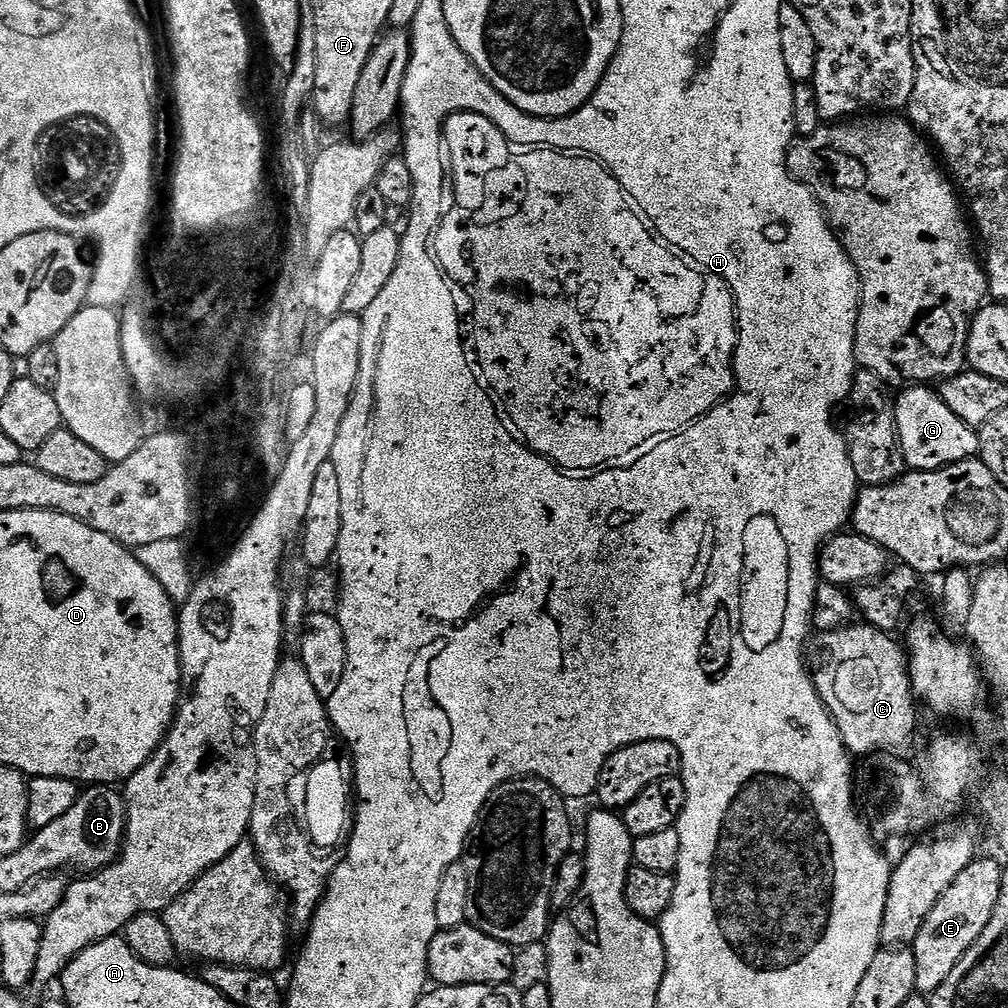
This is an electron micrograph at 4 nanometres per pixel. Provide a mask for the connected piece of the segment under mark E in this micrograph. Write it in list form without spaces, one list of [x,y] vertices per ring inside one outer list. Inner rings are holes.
[[[977,858],[958,874],[958,879],[950,885],[950,890],[938,898],[934,910],[922,922],[922,930],[918,930],[918,938],[914,938],[911,950],[914,954],[914,976],[916,992],[931,994],[950,978],[954,966],[962,962],[962,954],[978,942],[978,934],[993,924],[994,906],[998,906],[998,894],[1002,890],[1002,874],[1005,869],[996,860]]]

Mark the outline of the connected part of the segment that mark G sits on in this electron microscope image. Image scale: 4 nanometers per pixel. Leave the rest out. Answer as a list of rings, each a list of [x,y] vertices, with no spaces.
[[[908,386],[904,392],[895,397],[896,402],[896,425],[898,426],[898,438],[900,447],[898,451],[904,456],[904,463],[909,469],[917,472],[933,472],[939,468],[950,466],[954,462],[971,460],[980,451],[980,434],[977,429],[970,427],[942,402],[939,391],[932,386]]]

